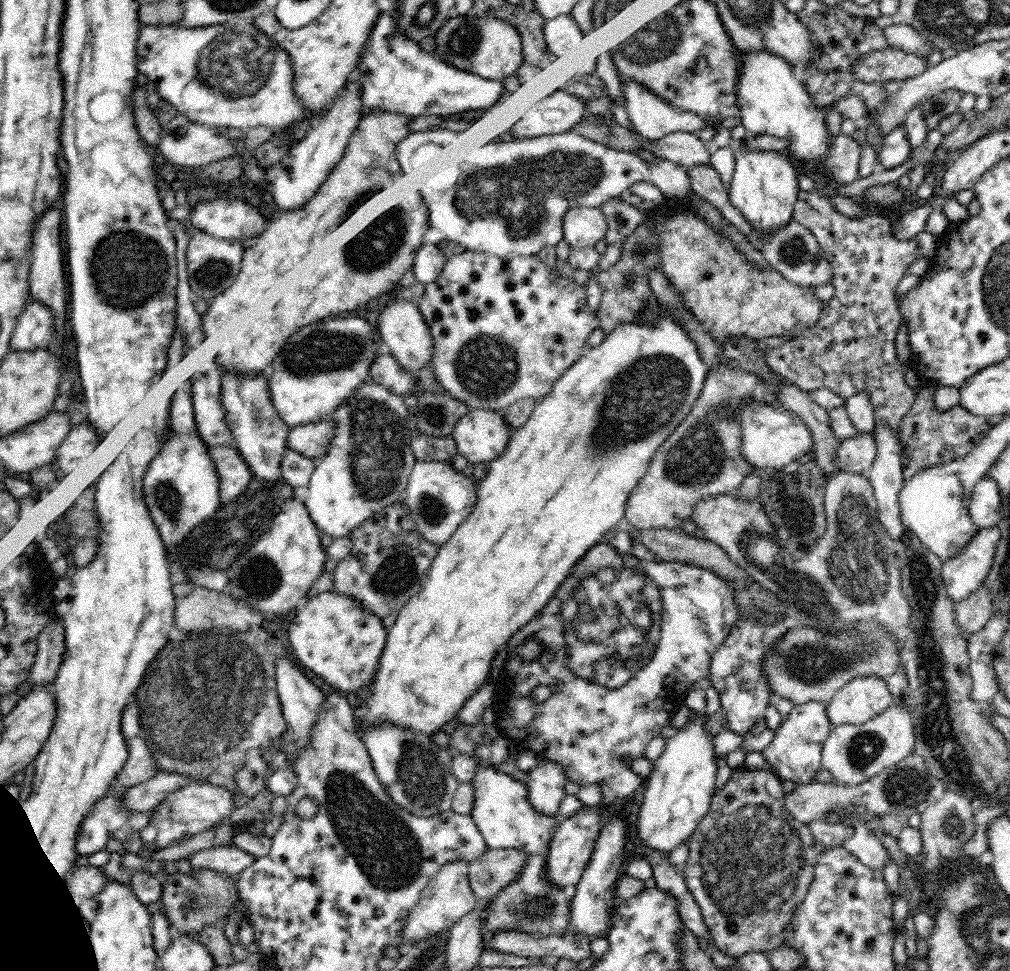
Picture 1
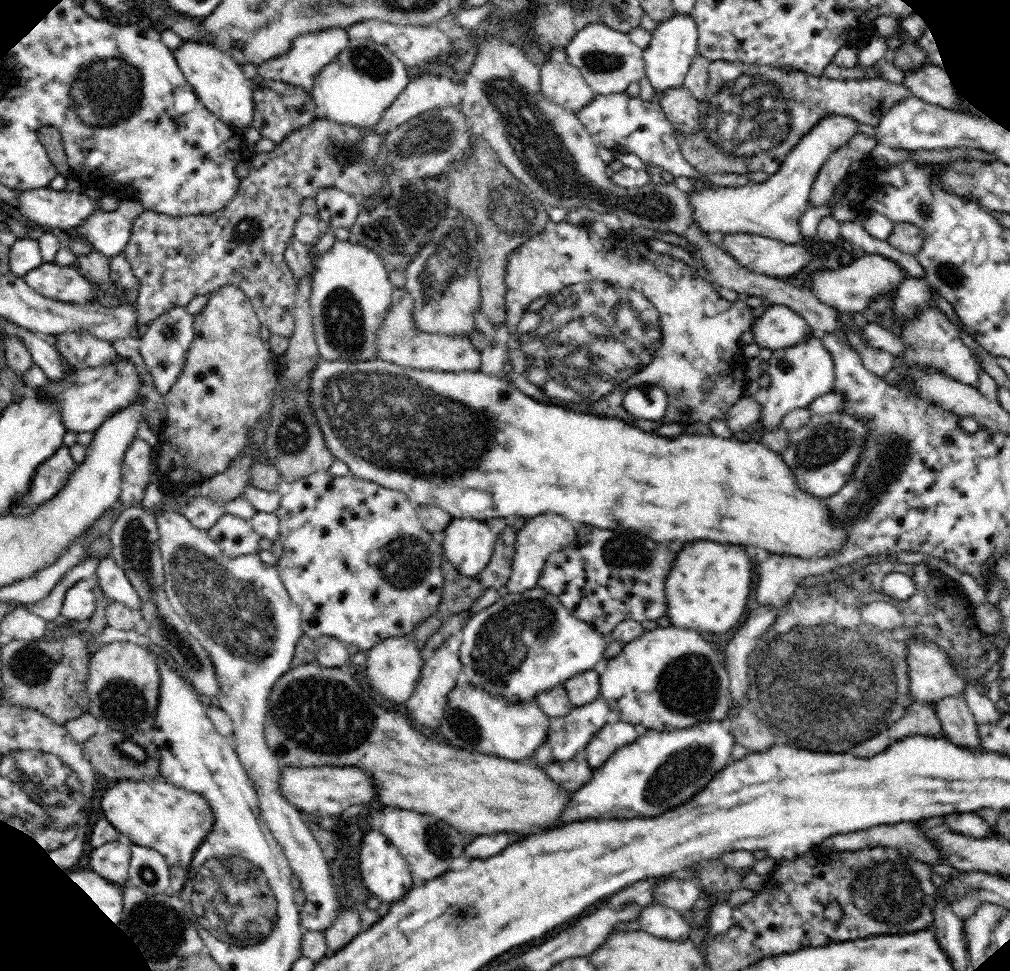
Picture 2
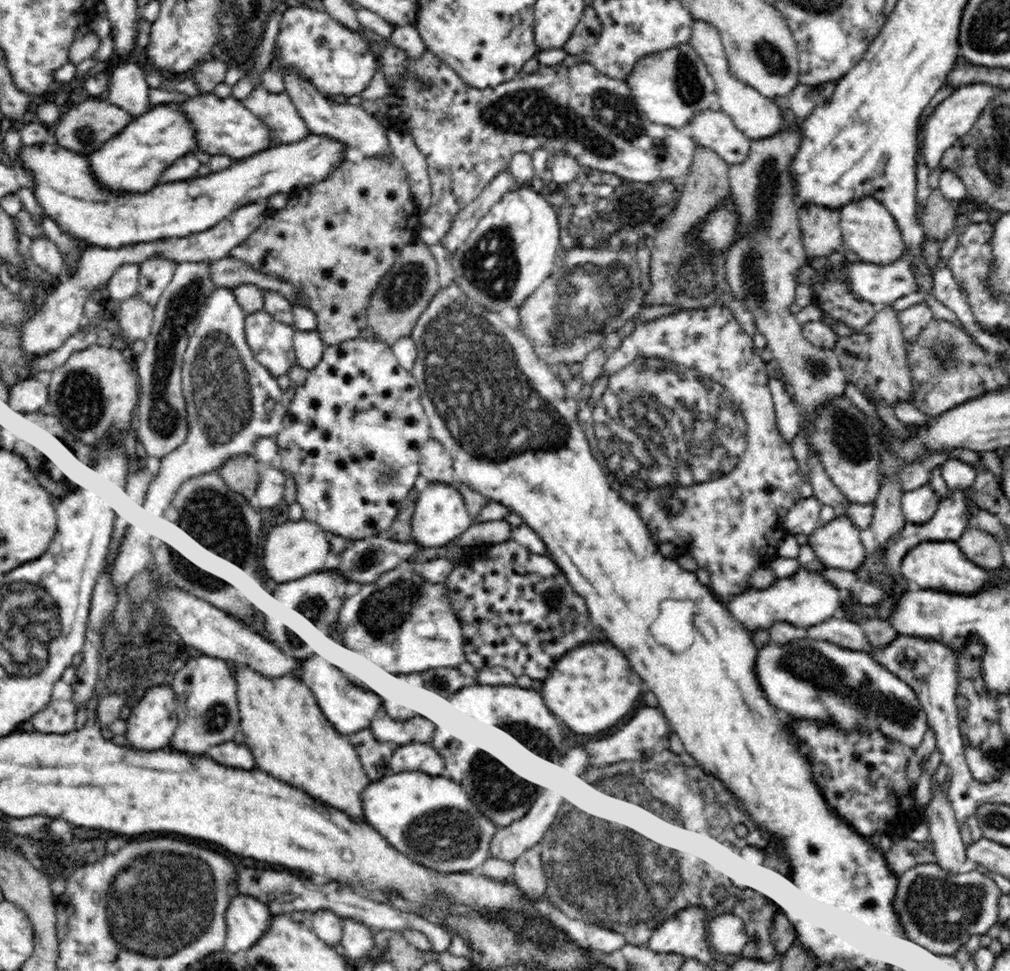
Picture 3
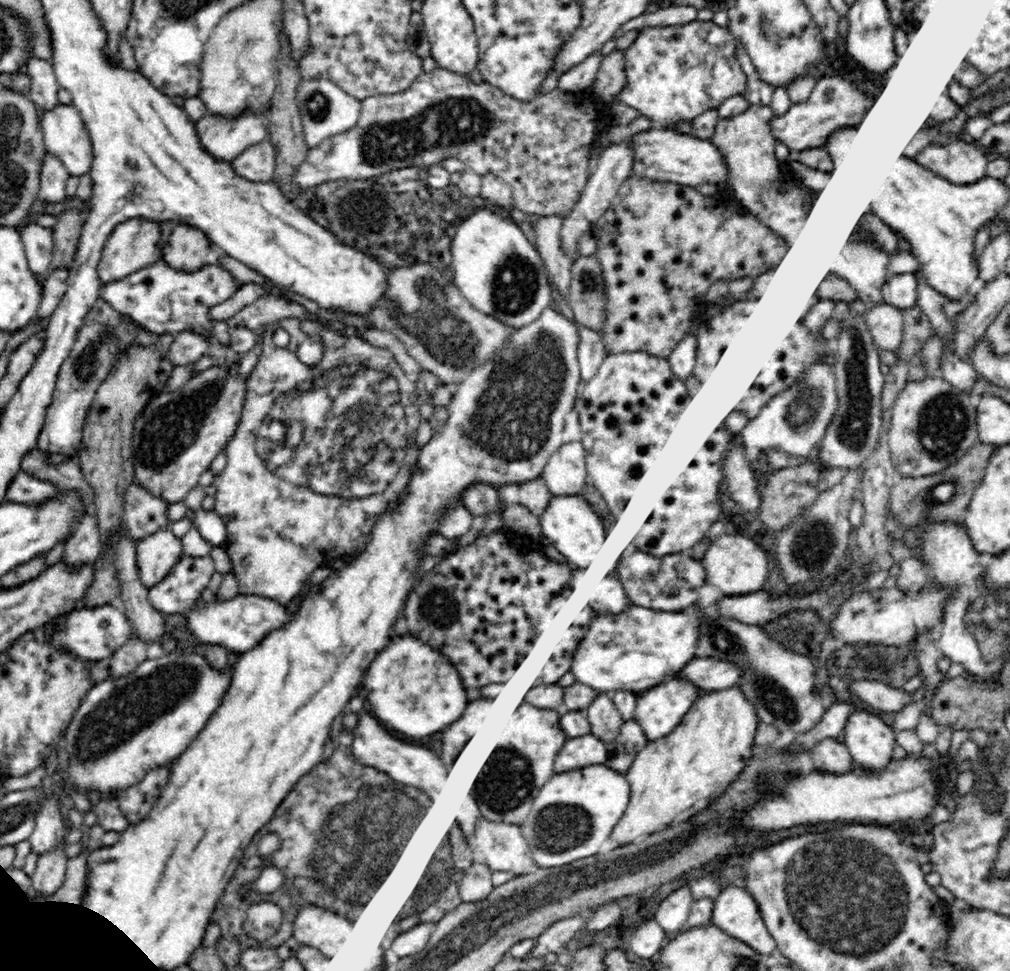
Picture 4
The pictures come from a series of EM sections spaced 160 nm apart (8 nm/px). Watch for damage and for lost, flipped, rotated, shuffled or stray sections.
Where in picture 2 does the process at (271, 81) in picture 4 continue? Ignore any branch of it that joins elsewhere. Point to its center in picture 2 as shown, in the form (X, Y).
(260, 18)

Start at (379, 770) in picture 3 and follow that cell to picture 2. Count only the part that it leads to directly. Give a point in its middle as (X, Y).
(573, 774)

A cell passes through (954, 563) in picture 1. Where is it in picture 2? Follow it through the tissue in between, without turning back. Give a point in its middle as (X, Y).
(414, 45)

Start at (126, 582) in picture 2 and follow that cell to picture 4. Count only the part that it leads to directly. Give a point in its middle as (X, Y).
(758, 182)

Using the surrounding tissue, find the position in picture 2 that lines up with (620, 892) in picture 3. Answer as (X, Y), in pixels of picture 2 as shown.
(856, 707)

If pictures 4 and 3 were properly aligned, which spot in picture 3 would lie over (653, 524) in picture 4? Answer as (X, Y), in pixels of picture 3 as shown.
(368, 513)

